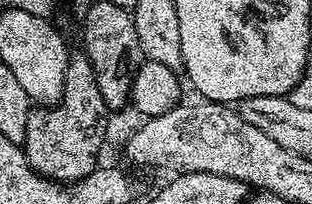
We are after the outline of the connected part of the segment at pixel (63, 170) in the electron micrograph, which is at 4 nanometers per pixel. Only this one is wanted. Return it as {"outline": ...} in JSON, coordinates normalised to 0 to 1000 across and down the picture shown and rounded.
{"outline":[[[228,255],[196,495],[157,525],[112,529],[90,564],[90,642],[77,696],[90,799],[131,868],[151,868],[160,887],[228,897],[269,877],[317,804],[314,745],[324,740],[327,686],[340,672],[340,569],[346,539],[321,466],[321,426],[308,426],[295,309],[276,284],[272,255]]]}

